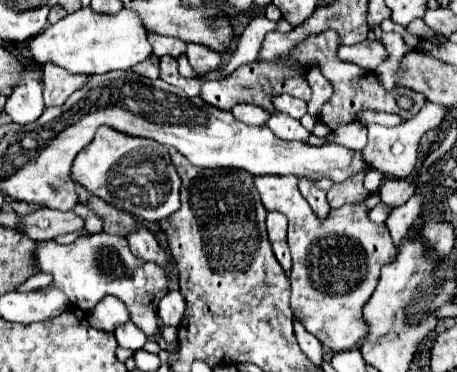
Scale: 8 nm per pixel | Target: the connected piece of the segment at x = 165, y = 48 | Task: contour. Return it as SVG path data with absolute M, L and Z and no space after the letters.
M149 33L149 43L153 47L153 55L163 57L163 55L171 55L171 57L179 57L181 53L185 53L185 43L177 41L175 37L165 37L159 33Z

